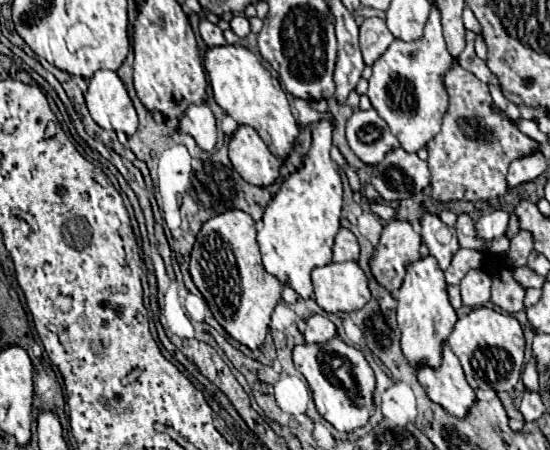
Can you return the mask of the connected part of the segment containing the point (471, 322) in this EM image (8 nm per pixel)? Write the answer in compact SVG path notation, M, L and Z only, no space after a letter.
M485 306L473 308L469 314L461 316L455 322L447 338L447 344L451 346L453 354L459 358L471 388L483 388L483 390L493 388L495 392L501 392L501 390L513 390L515 384L519 382L525 338L521 324L511 314L501 314Z

